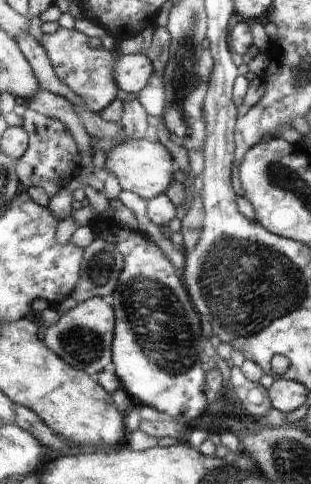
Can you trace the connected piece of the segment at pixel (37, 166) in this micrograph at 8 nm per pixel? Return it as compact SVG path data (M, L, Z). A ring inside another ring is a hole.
M30 107L21 116L21 126L28 135L26 152L17 160L16 172L21 189L42 187L49 198L56 196L68 182L82 172L82 161L77 142L67 126L59 120L44 116Z

